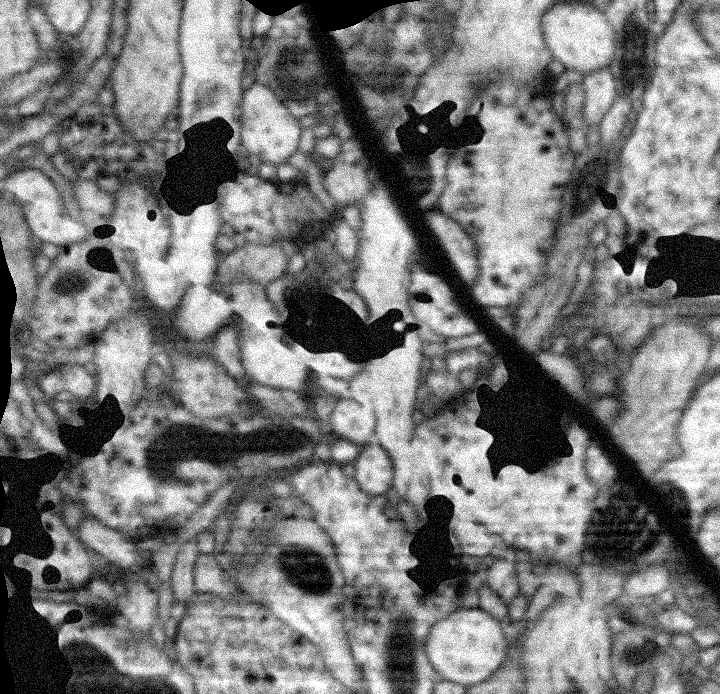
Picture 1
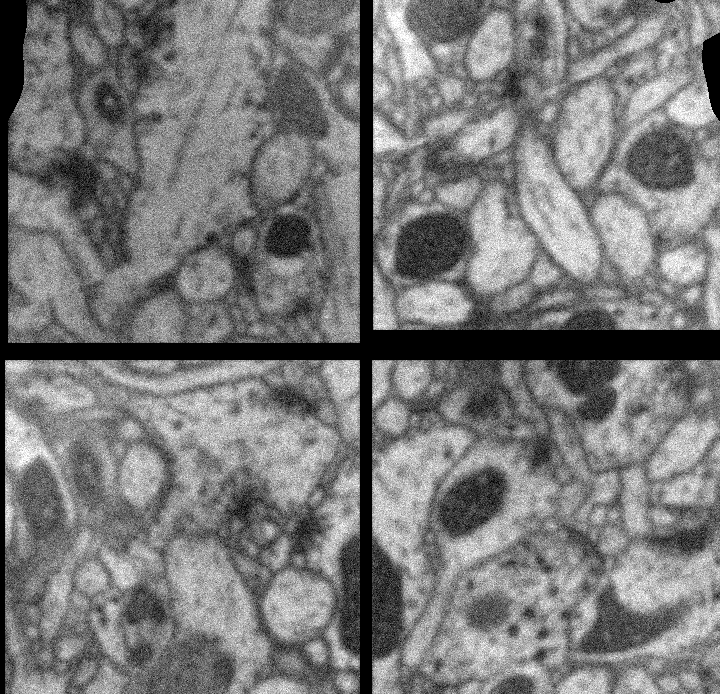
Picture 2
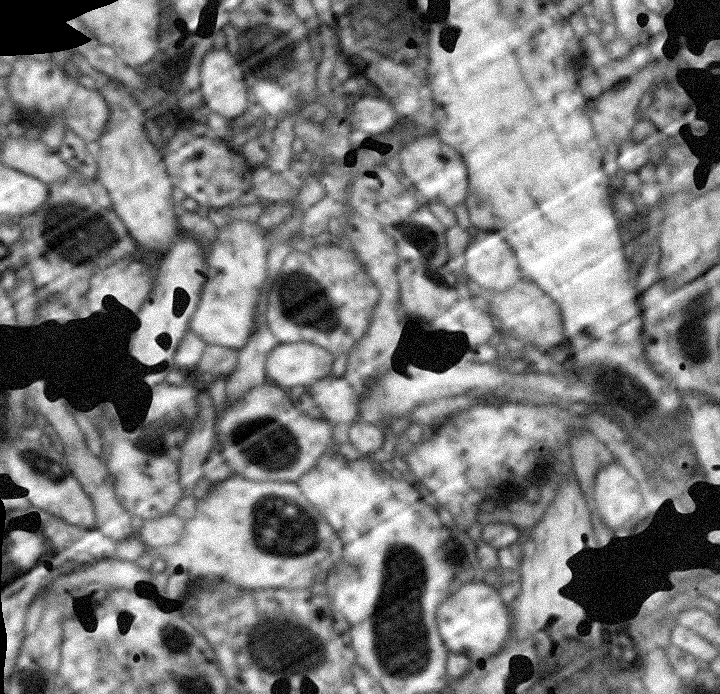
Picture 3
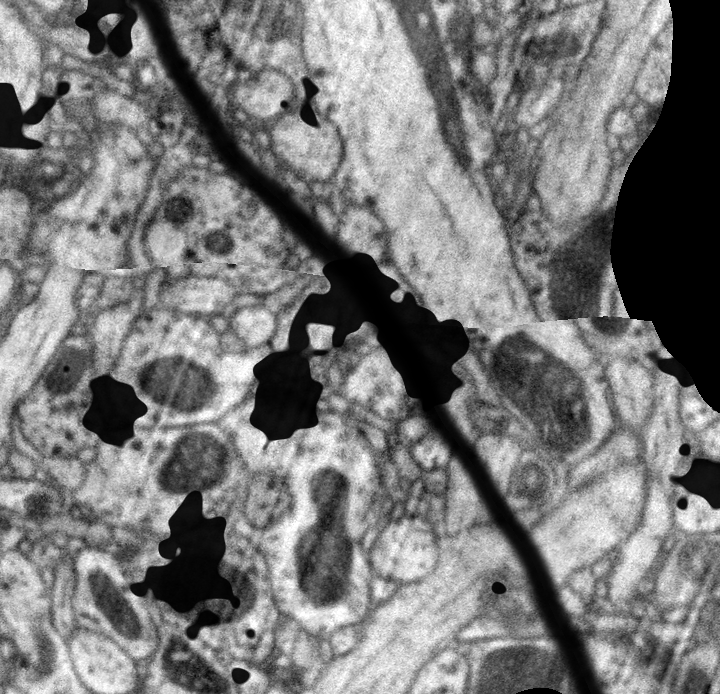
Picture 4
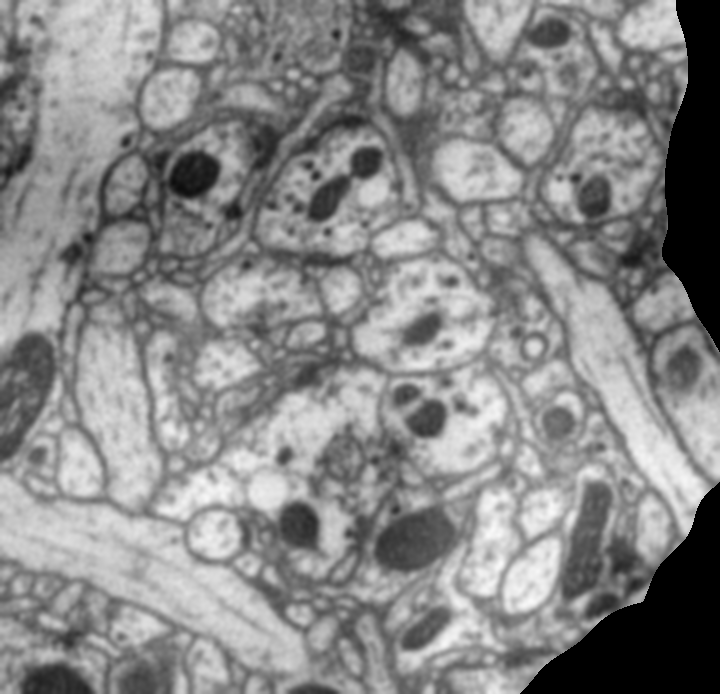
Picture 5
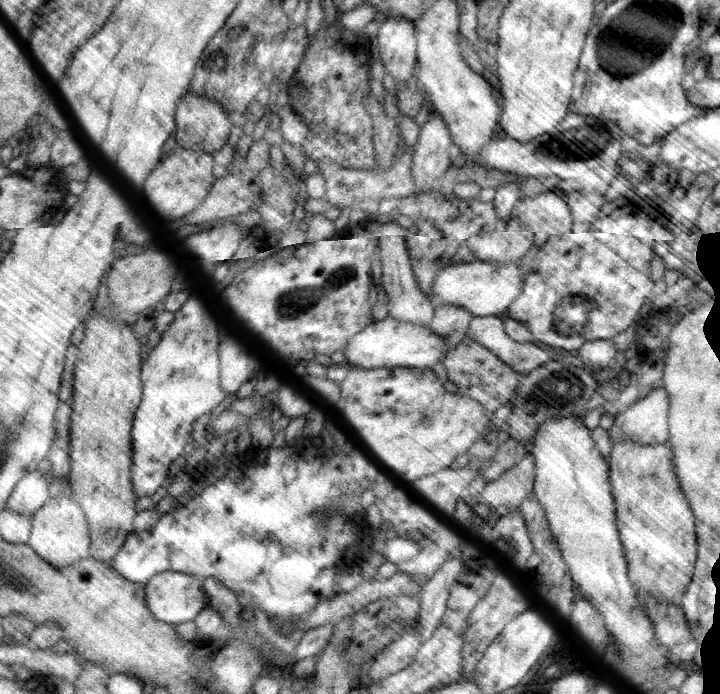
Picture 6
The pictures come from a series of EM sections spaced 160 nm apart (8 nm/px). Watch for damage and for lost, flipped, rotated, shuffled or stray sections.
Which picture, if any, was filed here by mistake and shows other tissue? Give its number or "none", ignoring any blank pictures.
none

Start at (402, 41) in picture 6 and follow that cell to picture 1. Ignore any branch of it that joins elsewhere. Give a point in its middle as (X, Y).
(268, 131)

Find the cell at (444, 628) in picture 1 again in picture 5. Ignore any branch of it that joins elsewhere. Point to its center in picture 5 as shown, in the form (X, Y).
(217, 535)

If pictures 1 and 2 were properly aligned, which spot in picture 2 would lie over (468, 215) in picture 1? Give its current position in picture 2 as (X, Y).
(245, 150)

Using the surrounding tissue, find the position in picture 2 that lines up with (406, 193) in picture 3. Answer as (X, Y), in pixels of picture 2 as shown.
(316, 174)

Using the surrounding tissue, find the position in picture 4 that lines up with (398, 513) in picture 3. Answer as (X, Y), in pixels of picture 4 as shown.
(321, 443)

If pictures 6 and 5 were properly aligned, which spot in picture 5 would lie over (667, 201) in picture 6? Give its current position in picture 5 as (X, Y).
(637, 80)

